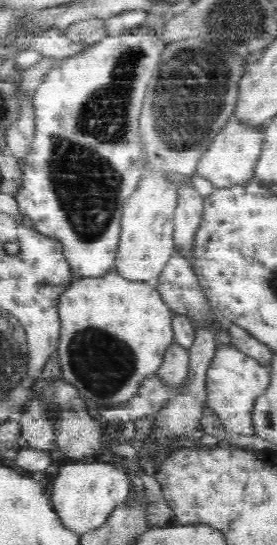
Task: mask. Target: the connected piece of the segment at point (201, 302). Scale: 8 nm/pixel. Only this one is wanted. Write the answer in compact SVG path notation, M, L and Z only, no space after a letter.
M174 245L174 251L167 259L163 270L153 281L157 293L161 296L163 303L169 308L175 317L183 317L191 323L191 327L197 331L211 331L215 339L215 347L234 347L231 339L231 325L216 311L212 303L208 301L204 288L199 283L199 278L192 267L192 259L181 249Z

